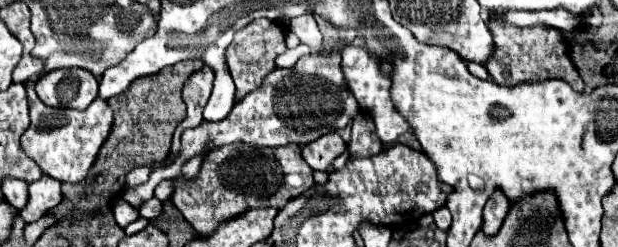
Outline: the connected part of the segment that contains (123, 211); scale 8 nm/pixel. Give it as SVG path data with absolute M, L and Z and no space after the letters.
M117 199L115 205L113 205L113 217L115 217L115 221L117 221L121 227L127 227L129 223L133 223L133 221L139 217L139 213L133 211L133 207L129 207L127 203L121 203L121 201Z

